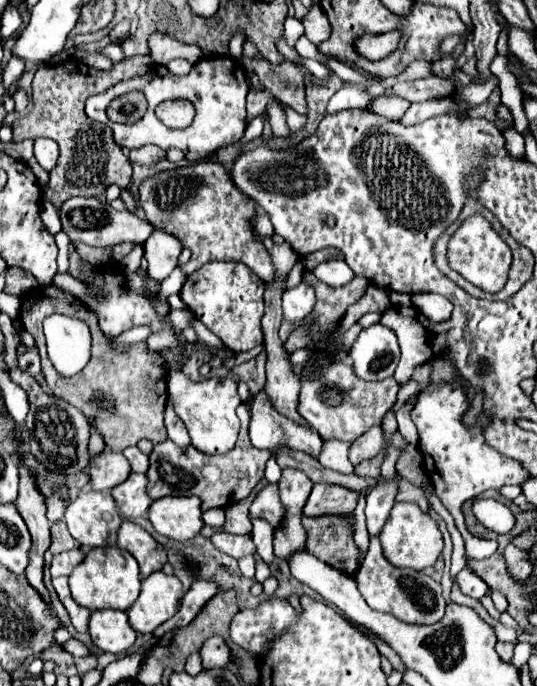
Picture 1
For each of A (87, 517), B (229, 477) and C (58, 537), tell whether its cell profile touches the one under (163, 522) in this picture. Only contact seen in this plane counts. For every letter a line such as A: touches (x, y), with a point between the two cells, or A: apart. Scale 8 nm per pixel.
A: apart
B: touches (182, 495)
C: apart

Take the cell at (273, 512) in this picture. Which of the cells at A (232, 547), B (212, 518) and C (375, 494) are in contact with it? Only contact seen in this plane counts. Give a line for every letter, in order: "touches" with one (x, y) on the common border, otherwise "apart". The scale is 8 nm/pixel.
A: apart
B: apart
C: apart

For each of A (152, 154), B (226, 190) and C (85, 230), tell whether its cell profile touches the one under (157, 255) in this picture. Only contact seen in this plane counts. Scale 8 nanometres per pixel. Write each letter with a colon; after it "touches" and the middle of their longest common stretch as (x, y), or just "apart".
A: apart
B: touches (172, 235)
C: touches (149, 237)

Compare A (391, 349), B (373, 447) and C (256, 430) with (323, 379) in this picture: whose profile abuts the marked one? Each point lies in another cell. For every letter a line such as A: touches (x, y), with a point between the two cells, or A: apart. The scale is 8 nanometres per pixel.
A: touches (362, 378)
B: touches (364, 432)
C: touches (315, 430)

